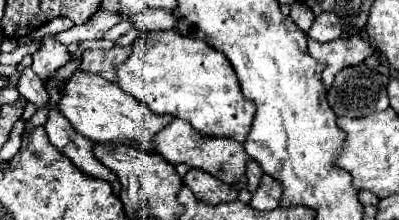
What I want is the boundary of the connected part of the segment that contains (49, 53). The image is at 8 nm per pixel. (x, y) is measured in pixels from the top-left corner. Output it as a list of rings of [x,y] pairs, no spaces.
[[[45,34],[41,38],[41,48],[33,54],[31,68],[37,72],[39,78],[51,78],[57,68],[65,66],[69,62],[69,50],[65,44],[55,40],[55,34]]]

